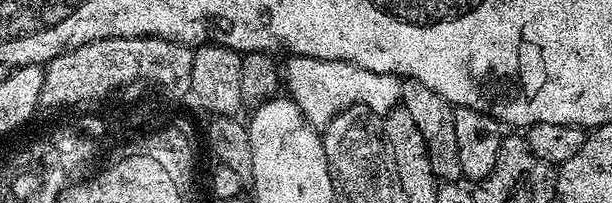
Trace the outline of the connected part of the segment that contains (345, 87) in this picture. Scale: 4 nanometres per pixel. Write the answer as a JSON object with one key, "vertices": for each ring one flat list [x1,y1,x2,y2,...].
{"vertices":[[291,55,280,67,280,79,284,84,284,91,295,105,300,109,302,116,316,129,324,129,346,107,367,107,379,117,385,117,402,102,402,79,397,75,388,73,376,73,363,67,357,67,355,63,344,63,340,59,313,59,303,55]]}

